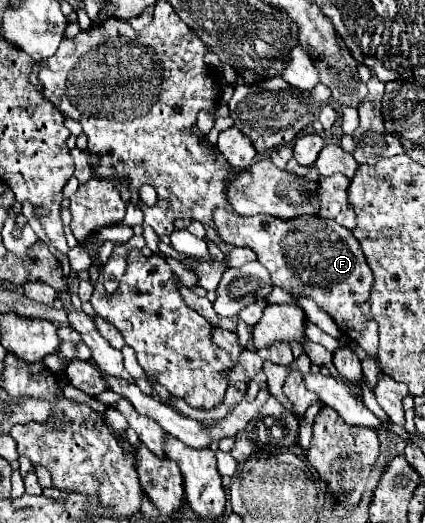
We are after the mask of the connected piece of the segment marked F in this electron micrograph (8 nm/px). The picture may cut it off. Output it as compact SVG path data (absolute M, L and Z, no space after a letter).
M217 210L215 226L223 242L251 248L259 262L269 270L273 284L285 292L305 296L317 302L321 310L333 316L339 330L357 342L369 358L377 352L377 322L371 318L369 294L373 272L359 246L359 240L335 220L319 216L301 216L289 222L261 216L239 216Z

